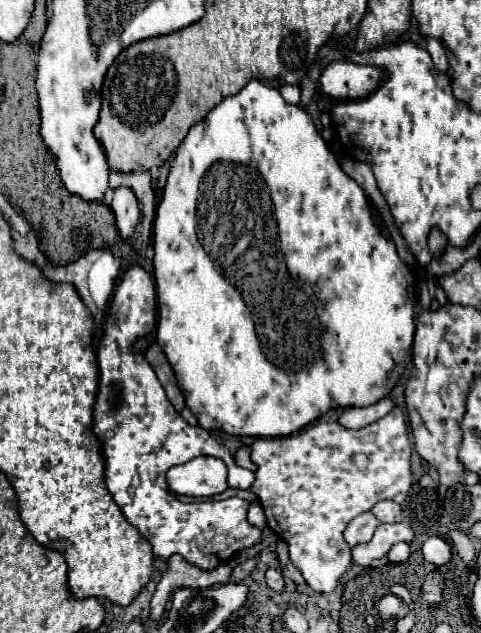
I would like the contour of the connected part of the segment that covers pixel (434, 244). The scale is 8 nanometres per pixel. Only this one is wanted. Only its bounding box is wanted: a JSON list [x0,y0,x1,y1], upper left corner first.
[429,230,447,254]

